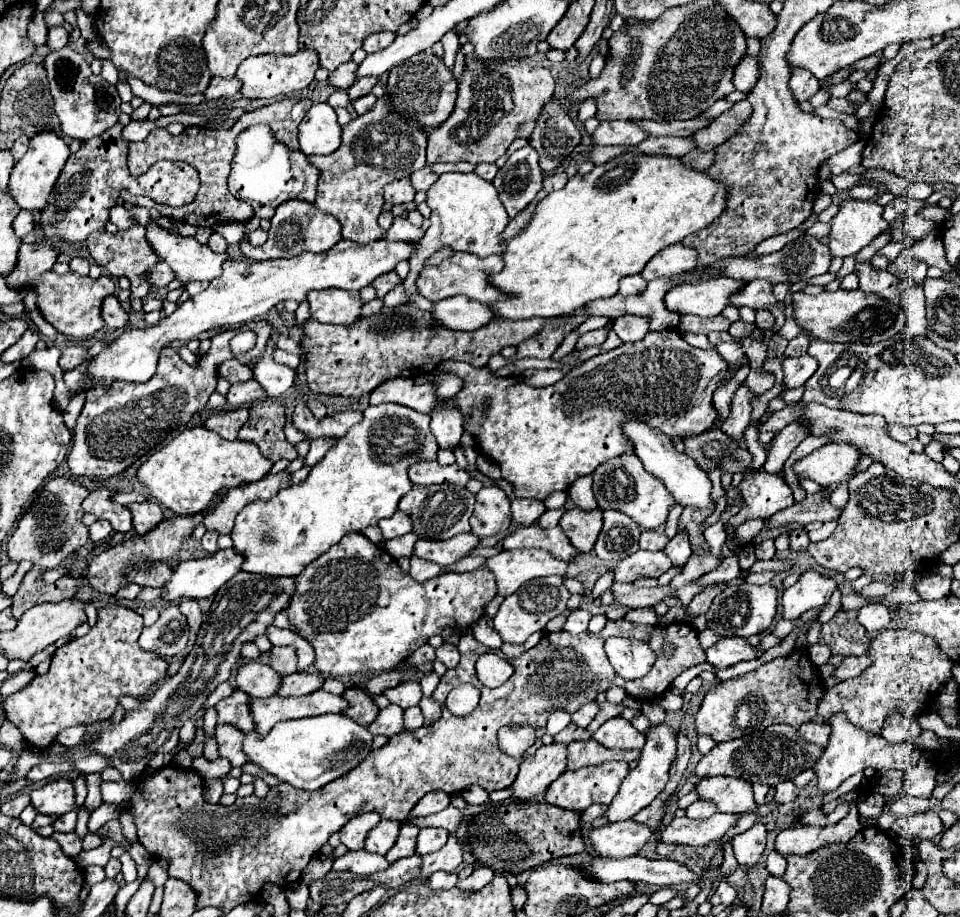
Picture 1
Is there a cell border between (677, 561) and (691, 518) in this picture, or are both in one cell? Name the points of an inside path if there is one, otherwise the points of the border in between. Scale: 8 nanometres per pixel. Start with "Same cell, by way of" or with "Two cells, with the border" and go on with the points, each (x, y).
Two cells, with the border (678, 533), (683, 532), (687, 534), (693, 552)

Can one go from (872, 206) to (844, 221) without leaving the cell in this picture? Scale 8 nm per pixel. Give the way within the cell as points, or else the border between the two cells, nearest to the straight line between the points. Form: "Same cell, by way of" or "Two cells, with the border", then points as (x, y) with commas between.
Same cell, by way of (859, 213)

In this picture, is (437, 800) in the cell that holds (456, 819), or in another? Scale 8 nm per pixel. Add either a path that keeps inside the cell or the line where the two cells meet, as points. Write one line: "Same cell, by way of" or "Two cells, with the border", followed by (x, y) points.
Two cells, with the border (413, 816), (427, 817), (428, 815), (433, 815), (439, 813), (440, 811), (443, 811), (444, 809), (447, 809), (451, 804)

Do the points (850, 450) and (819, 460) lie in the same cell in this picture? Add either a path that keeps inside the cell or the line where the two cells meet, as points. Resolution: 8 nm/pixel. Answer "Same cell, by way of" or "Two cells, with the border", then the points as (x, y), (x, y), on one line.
Same cell, by way of (825, 461)

